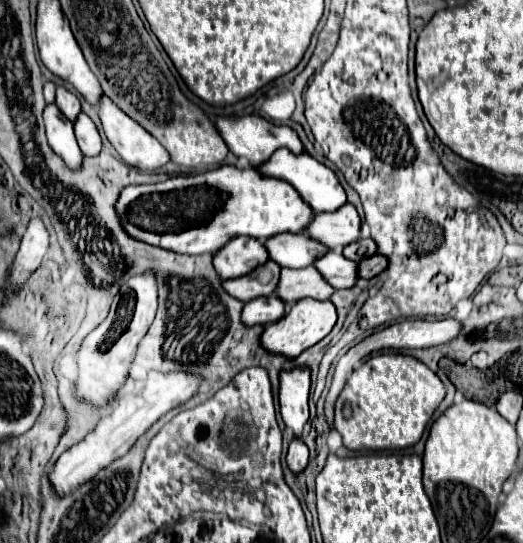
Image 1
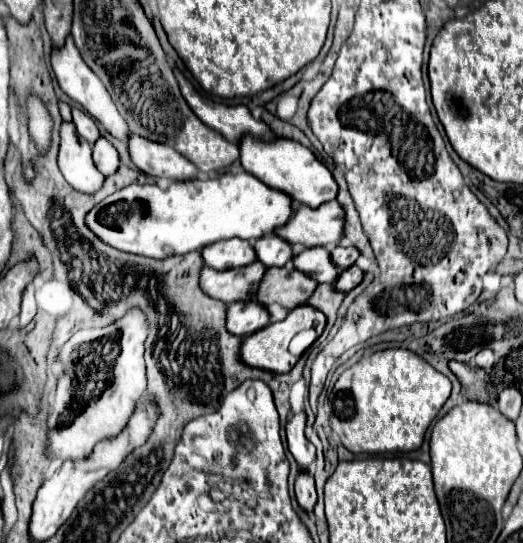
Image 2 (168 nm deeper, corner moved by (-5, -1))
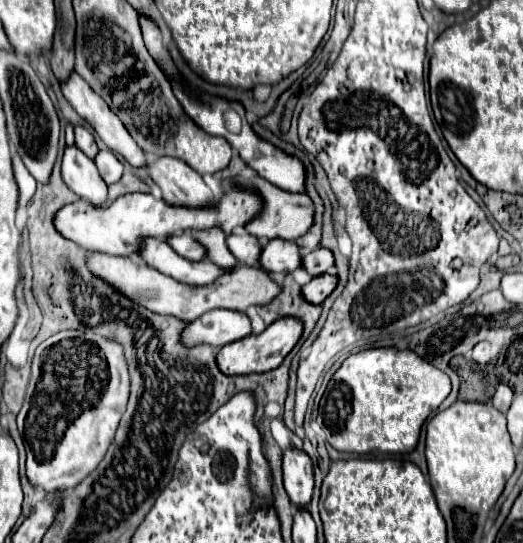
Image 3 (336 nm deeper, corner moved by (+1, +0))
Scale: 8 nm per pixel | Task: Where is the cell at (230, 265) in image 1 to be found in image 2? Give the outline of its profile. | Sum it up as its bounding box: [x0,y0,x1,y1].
[201,238,257,270]

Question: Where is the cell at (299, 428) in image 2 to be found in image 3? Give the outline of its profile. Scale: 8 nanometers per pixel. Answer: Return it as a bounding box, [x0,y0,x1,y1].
[283,449,313,509]

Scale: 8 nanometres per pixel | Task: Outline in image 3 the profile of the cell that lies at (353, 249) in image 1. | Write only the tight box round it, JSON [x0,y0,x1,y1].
[301,249,333,277]

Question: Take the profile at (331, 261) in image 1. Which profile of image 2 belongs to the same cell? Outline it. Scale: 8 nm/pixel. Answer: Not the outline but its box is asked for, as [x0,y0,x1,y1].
[293,248,341,284]

